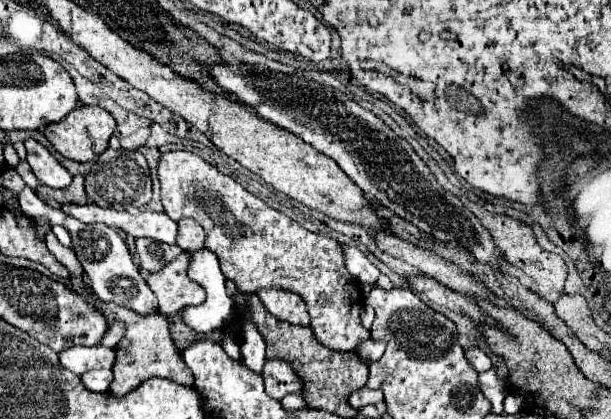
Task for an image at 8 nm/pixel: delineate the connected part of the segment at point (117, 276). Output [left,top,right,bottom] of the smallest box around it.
[18,188,156,314]

